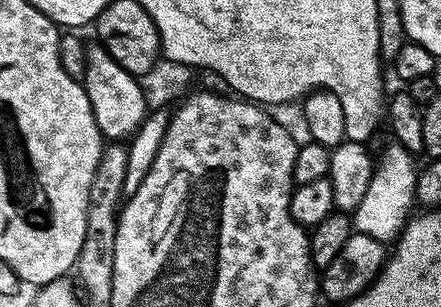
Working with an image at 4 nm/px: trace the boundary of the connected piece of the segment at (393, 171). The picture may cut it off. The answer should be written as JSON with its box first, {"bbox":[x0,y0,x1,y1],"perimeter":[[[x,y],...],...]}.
{"bbox":[354,142,417,245],"perimeter":[[[393,142],[384,151],[384,160],[378,163],[378,189],[370,190],[362,197],[362,205],[354,212],[354,227],[357,232],[374,237],[378,242],[388,245],[400,238],[404,224],[413,214],[412,203],[416,198],[417,160],[401,143]]]}

